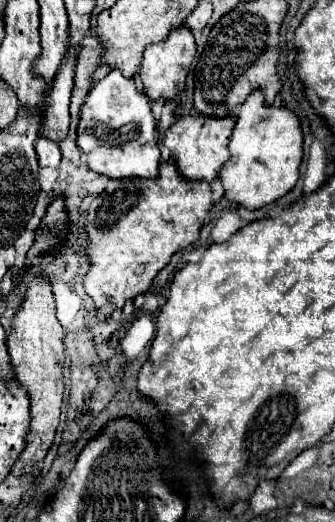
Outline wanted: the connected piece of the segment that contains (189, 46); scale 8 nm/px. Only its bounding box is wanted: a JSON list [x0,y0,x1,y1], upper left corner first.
[138,27,196,103]

